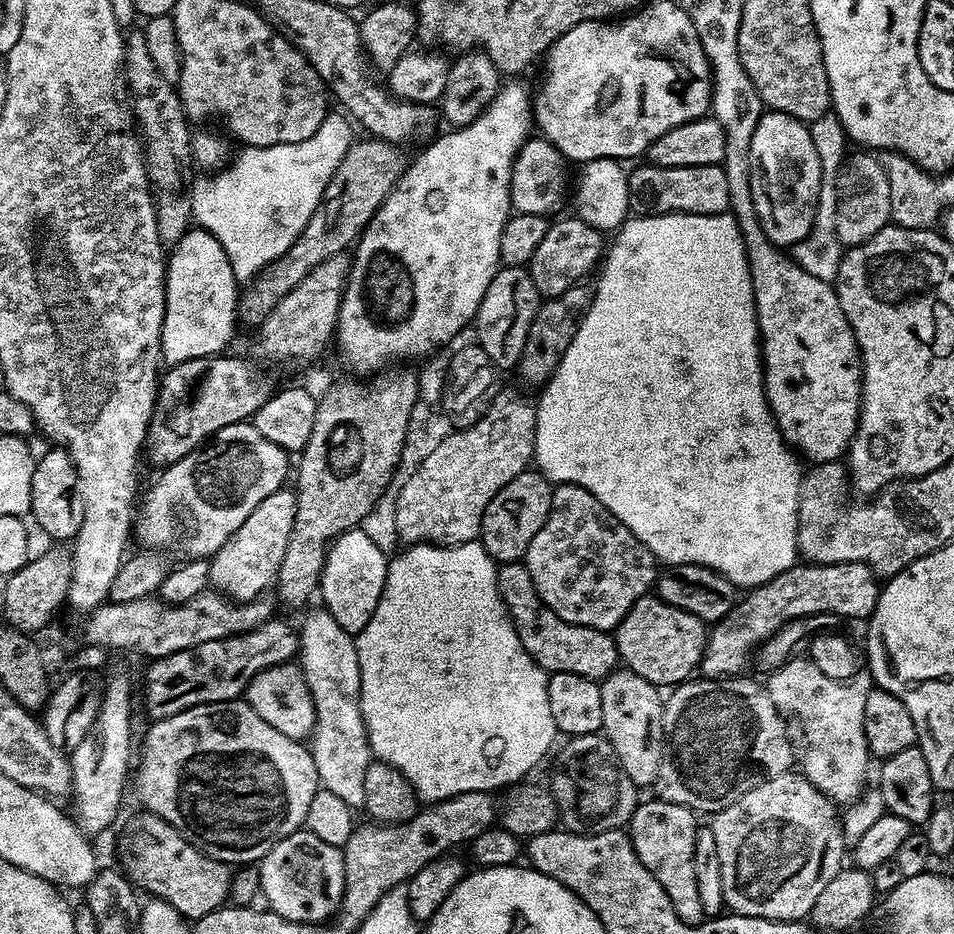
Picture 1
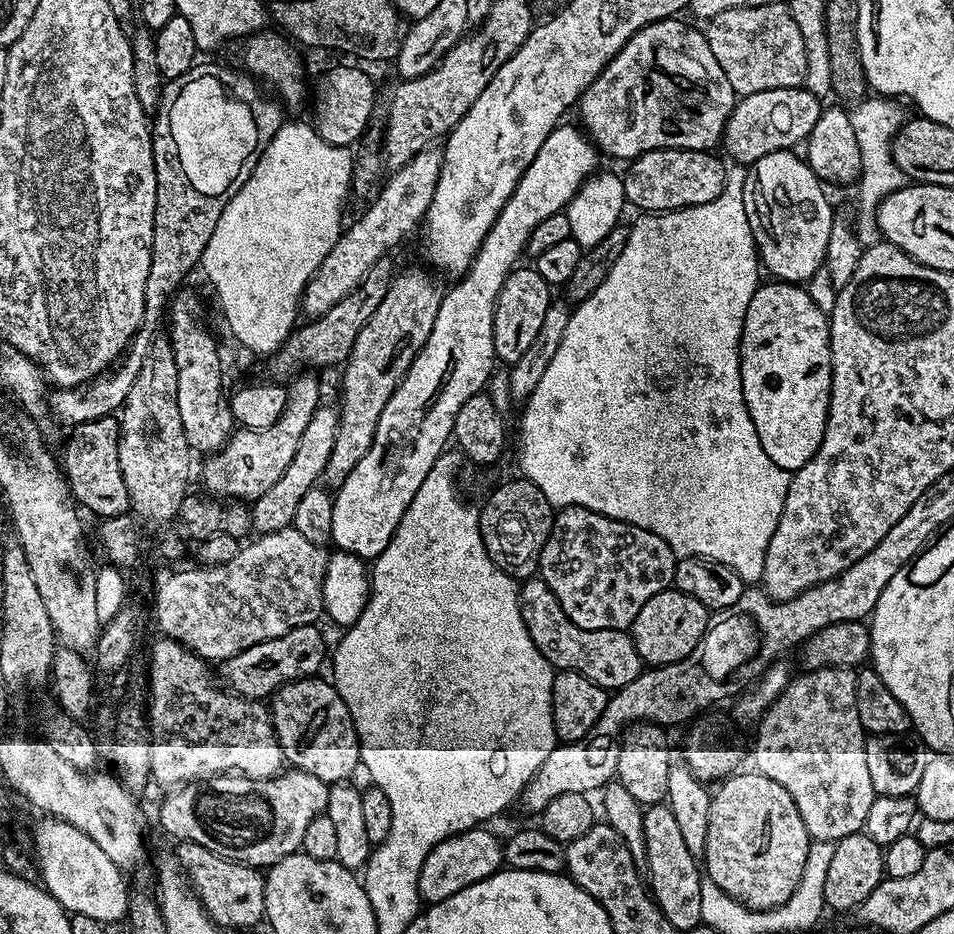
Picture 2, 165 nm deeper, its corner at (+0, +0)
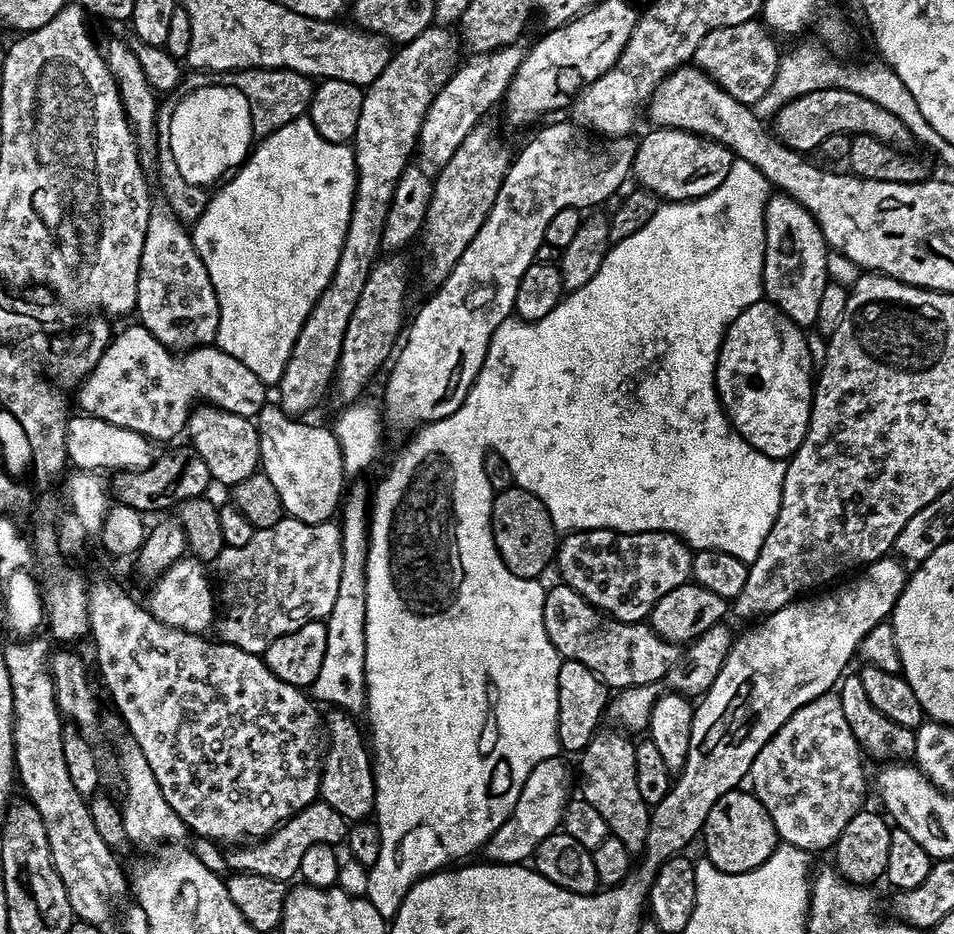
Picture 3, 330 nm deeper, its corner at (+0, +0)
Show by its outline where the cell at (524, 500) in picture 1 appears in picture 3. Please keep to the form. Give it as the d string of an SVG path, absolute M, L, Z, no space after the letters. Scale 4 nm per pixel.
M513 486L495 493L492 497L492 533L502 562L518 578L535 580L543 577L548 564L553 563L558 551L558 526L550 518L548 508L542 506L534 494Z

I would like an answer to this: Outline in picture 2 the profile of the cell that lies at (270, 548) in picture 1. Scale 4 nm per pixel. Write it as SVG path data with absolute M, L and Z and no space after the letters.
M321 403L314 410L314 418L310 418L302 439L298 442L298 450L294 450L294 458L290 458L290 466L266 494L262 494L251 505L252 526L257 533L277 532L289 527L294 518L298 504L305 497L306 492L317 487L318 481L323 477L326 466L330 462L330 454L334 450L334 438L338 438L338 422L340 421L339 407Z

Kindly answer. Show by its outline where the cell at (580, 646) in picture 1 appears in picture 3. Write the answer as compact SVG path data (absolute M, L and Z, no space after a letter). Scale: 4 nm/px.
M556 582L553 588L545 591L542 618L546 634L560 657L590 666L590 670L594 670L612 690L659 685L682 655L681 645L659 636L651 623L627 624L614 620L563 582Z

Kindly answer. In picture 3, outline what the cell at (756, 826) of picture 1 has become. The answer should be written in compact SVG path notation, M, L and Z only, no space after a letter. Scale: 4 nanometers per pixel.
M748 790L722 794L722 798L710 806L710 814L706 814L702 829L703 840L703 855L711 864L718 866L718 870L730 874L742 874L762 866L762 862L774 854L778 843L776 827L766 806L762 806L762 802L758 802L758 798Z

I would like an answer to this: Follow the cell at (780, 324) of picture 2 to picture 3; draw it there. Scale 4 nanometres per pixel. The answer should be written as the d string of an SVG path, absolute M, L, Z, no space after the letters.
M766 298L754 302L726 330L716 363L716 393L728 422L750 446L777 462L787 461L802 446L812 413L814 391L814 358L807 348L806 332L789 316L782 314Z

